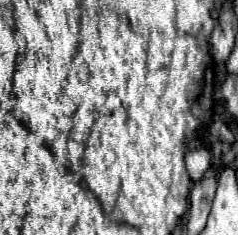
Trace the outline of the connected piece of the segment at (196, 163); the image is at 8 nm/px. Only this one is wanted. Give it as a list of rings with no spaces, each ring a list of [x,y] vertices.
[[[193,149],[187,151],[185,155],[185,163],[187,163],[187,171],[191,175],[193,181],[201,181],[207,173],[207,169],[211,167],[211,153],[207,149]]]

